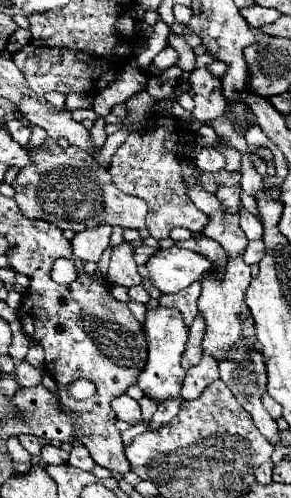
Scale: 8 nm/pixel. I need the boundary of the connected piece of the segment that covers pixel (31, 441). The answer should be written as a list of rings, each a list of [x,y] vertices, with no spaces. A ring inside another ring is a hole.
[[[18,434],[16,436],[20,440],[20,444],[30,452],[30,454],[40,454],[40,448],[44,444],[48,444],[48,440],[42,440],[40,436],[32,436],[32,434]]]

